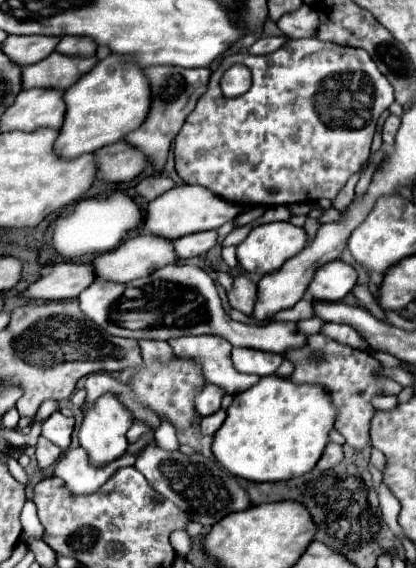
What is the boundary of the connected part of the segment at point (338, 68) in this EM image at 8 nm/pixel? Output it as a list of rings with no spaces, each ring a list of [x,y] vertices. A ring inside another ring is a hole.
[[[310,37],[288,39],[282,49],[270,55],[226,55],[212,73],[206,93],[198,99],[194,111],[186,117],[180,133],[176,135],[176,173],[184,183],[202,185],[236,205],[288,205],[308,199],[334,199],[350,175],[366,163],[378,117],[392,105],[392,101],[392,85],[364,49]],[[234,63],[250,67],[254,83],[248,93],[228,99],[222,95],[218,81]]]

